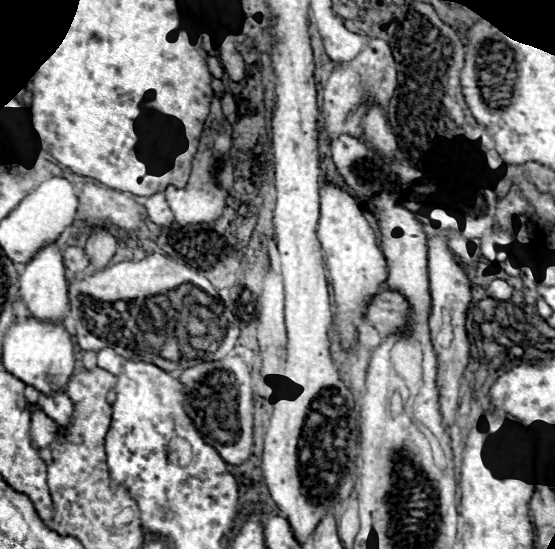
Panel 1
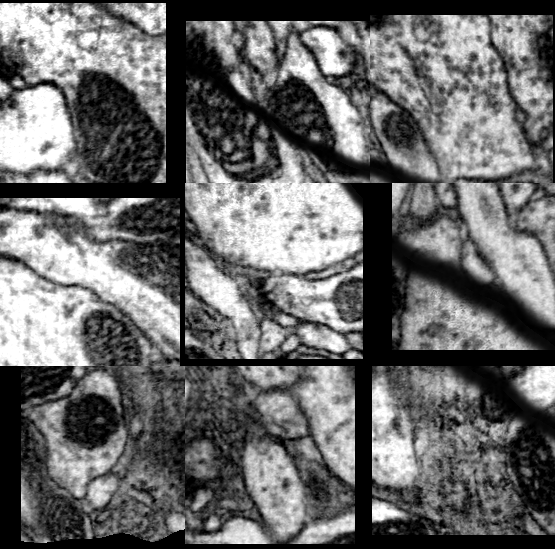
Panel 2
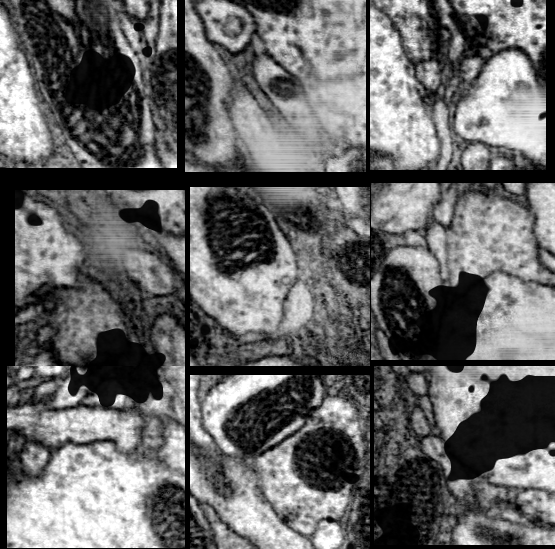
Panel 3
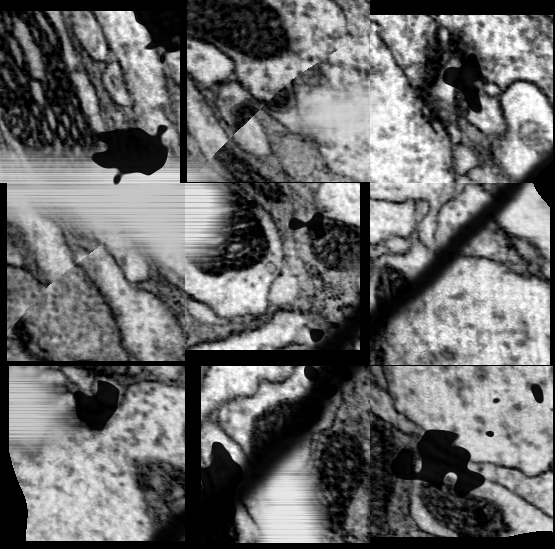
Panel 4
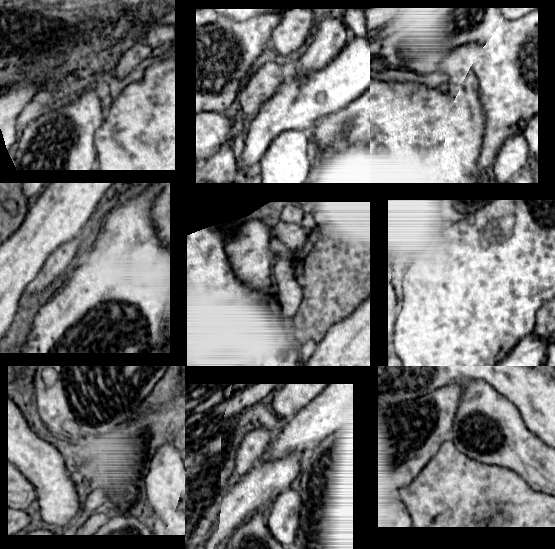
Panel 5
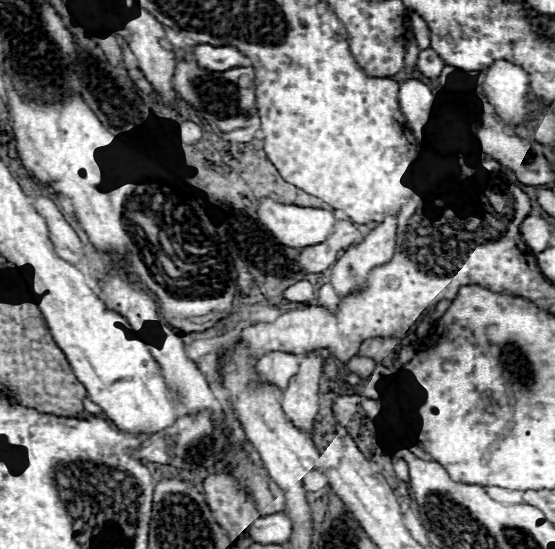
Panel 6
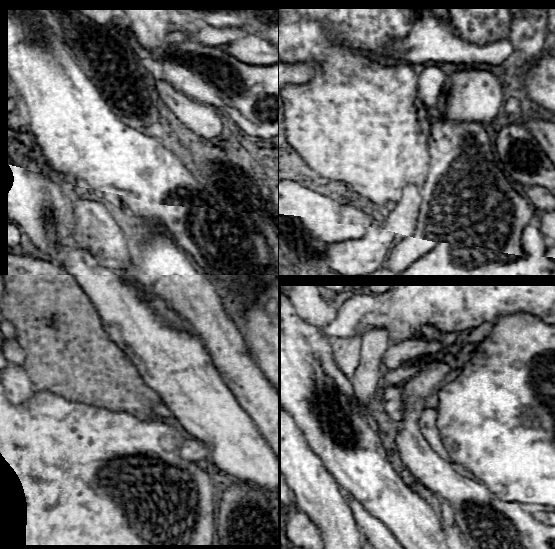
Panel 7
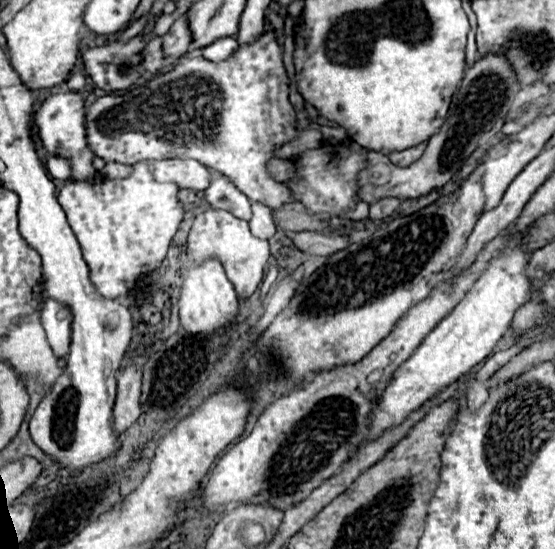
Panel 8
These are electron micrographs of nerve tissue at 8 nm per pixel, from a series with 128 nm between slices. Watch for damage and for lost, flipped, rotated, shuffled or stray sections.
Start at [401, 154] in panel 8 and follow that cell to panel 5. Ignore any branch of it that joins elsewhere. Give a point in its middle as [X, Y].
[133, 57]

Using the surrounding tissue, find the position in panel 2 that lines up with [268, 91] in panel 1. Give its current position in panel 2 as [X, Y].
[173, 396]

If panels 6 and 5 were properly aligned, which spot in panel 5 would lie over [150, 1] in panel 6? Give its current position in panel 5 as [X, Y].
[326, 451]

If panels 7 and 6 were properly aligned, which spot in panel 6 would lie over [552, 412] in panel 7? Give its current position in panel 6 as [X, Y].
[513, 396]

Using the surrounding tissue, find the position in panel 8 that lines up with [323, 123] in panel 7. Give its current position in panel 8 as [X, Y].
[119, 270]

